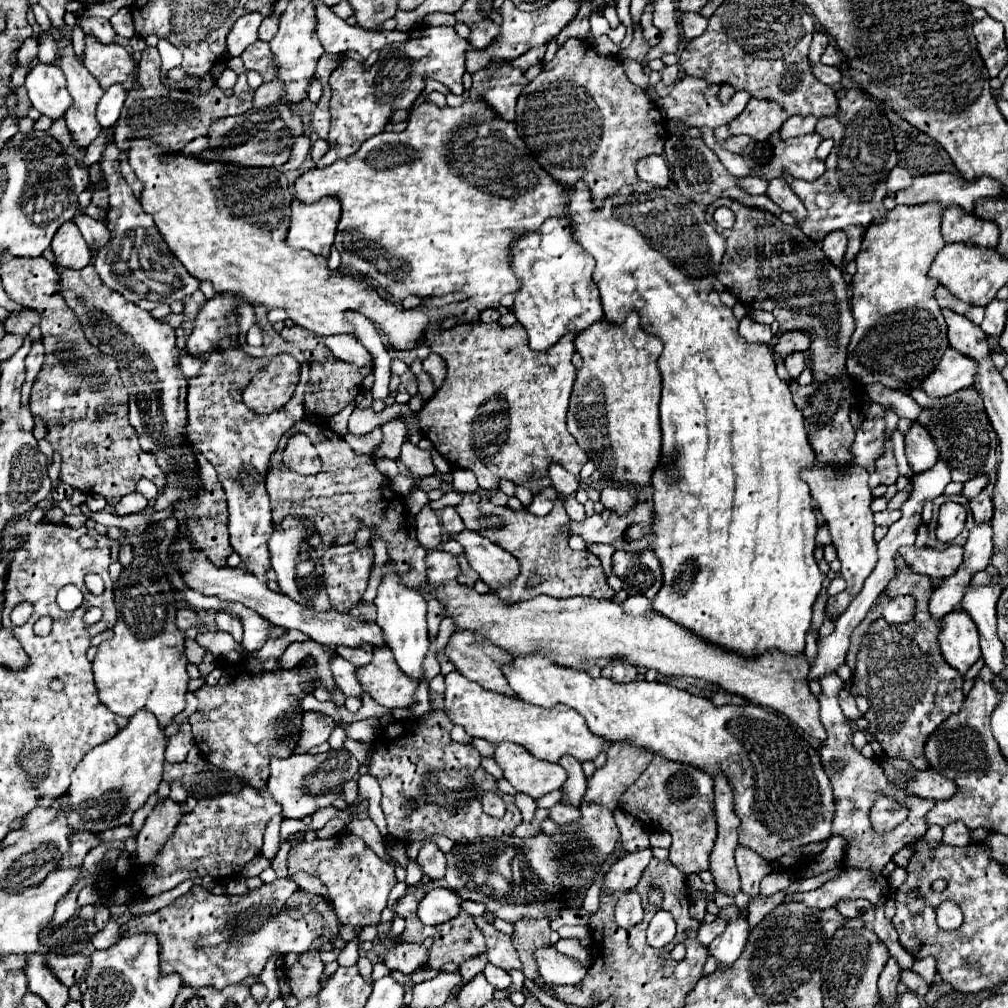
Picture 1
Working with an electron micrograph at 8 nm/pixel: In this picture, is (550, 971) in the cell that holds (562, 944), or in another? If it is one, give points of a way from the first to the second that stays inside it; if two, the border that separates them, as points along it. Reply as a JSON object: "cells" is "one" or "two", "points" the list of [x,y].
{"cells":"two","points":[[554,945],[555,949],[559,953],[562,953],[567,957],[572,957],[573,959],[580,961],[584,965],[588,965]]}

